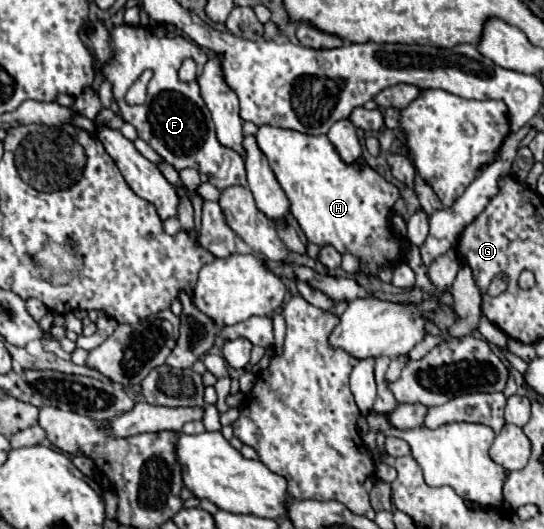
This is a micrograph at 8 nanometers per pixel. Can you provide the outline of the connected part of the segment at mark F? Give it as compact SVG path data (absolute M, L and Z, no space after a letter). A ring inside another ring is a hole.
M120 24L112 34L112 46L114 46L114 58L104 64L102 74L106 80L114 86L114 98L120 104L122 118L136 126L138 138L146 140L166 162L170 162L176 170L184 168L196 168L198 172L204 172L208 176L214 176L220 168L224 168L224 188L228 186L246 186L246 170L244 170L244 158L232 150L224 148L218 138L212 124L212 116L200 96L198 82L180 82L178 80L178 68L184 58L194 58L198 70L202 72L208 54L194 44L192 40L184 36L156 36L144 26L130 26ZM146 70L154 70L154 76L148 82L148 98L140 106L128 106L124 102L124 96L128 88L138 80L138 76Z

